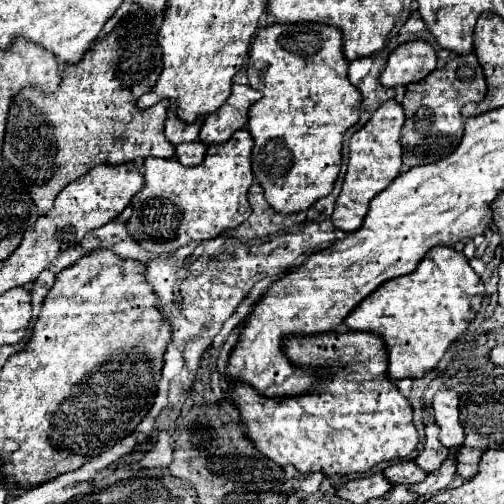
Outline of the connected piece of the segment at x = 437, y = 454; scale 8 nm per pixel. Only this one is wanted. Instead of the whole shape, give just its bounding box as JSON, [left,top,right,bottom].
[416,424,450,472]

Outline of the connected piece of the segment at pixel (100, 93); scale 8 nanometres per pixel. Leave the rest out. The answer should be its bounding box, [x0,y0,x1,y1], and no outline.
[2,8,174,212]

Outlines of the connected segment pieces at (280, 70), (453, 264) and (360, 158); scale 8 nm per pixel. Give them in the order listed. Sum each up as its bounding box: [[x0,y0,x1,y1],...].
[[246,24,362,214],[344,246,484,380],[332,100,404,232]]

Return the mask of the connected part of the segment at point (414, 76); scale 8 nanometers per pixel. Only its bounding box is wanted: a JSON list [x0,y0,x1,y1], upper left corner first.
[380,40,436,86]

